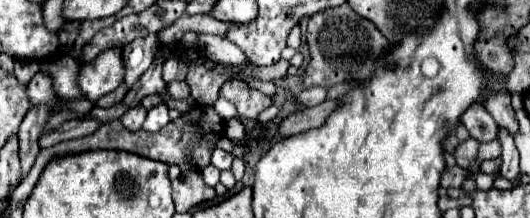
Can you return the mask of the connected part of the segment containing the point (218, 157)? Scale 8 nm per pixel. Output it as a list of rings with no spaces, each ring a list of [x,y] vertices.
[[[215,148],[213,152],[213,158],[211,158],[211,164],[219,170],[229,170],[231,168],[231,162],[233,162],[233,156],[221,148]]]

